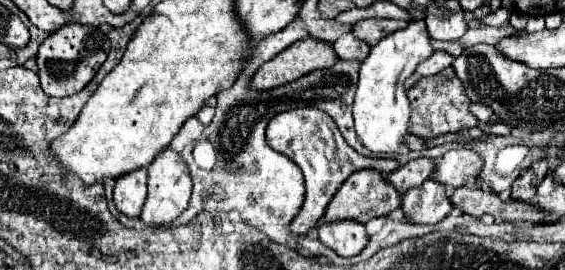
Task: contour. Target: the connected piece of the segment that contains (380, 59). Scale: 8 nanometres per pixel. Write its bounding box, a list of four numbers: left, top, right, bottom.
[353,21,433,153]

